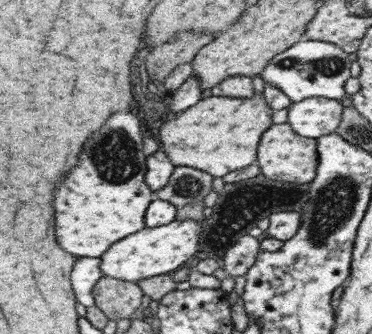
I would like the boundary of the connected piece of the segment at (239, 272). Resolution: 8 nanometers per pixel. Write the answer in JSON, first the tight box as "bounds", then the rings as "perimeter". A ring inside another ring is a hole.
{"bounds":[221,235,262,278],"perimeter":[[[245,235],[226,252],[224,259],[221,260],[222,268],[233,278],[246,275],[250,267],[256,263],[260,247],[262,247],[260,239]]]}

